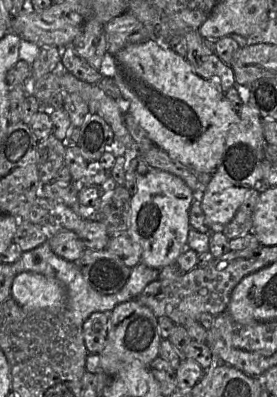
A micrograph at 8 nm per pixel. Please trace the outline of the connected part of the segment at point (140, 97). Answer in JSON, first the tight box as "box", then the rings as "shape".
{"box":[110,39,239,174],"shape":[[[148,39],[144,42],[133,43],[118,51],[110,60],[110,75],[120,90],[122,103],[124,105],[124,114],[125,112],[129,112],[147,132],[156,146],[164,150],[172,159],[177,160],[183,165],[196,171],[213,174],[223,157],[228,133],[239,122],[239,113],[232,108],[230,102],[225,97],[225,93],[222,92],[216,82],[197,75],[185,57],[176,54],[167,46],[167,43],[163,43],[156,39]]]}

